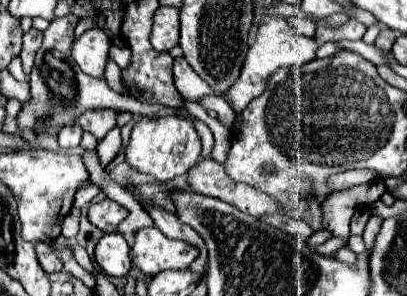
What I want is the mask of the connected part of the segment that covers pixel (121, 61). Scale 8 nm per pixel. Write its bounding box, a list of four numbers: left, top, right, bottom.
[109,46,131,68]

